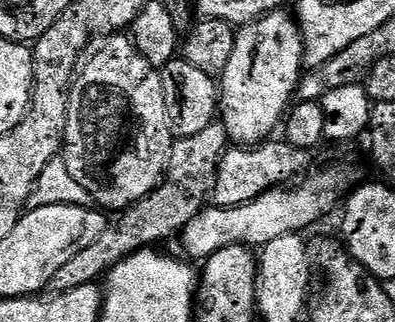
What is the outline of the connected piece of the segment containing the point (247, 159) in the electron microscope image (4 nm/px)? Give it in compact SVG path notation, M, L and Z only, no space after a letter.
M268 140L250 148L224 150L222 158L219 159L217 180L211 190L210 201L216 206L233 208L261 196L267 190L294 183L308 169L306 166L310 164L312 155L301 148L293 148L293 144L285 140L275 141Z

